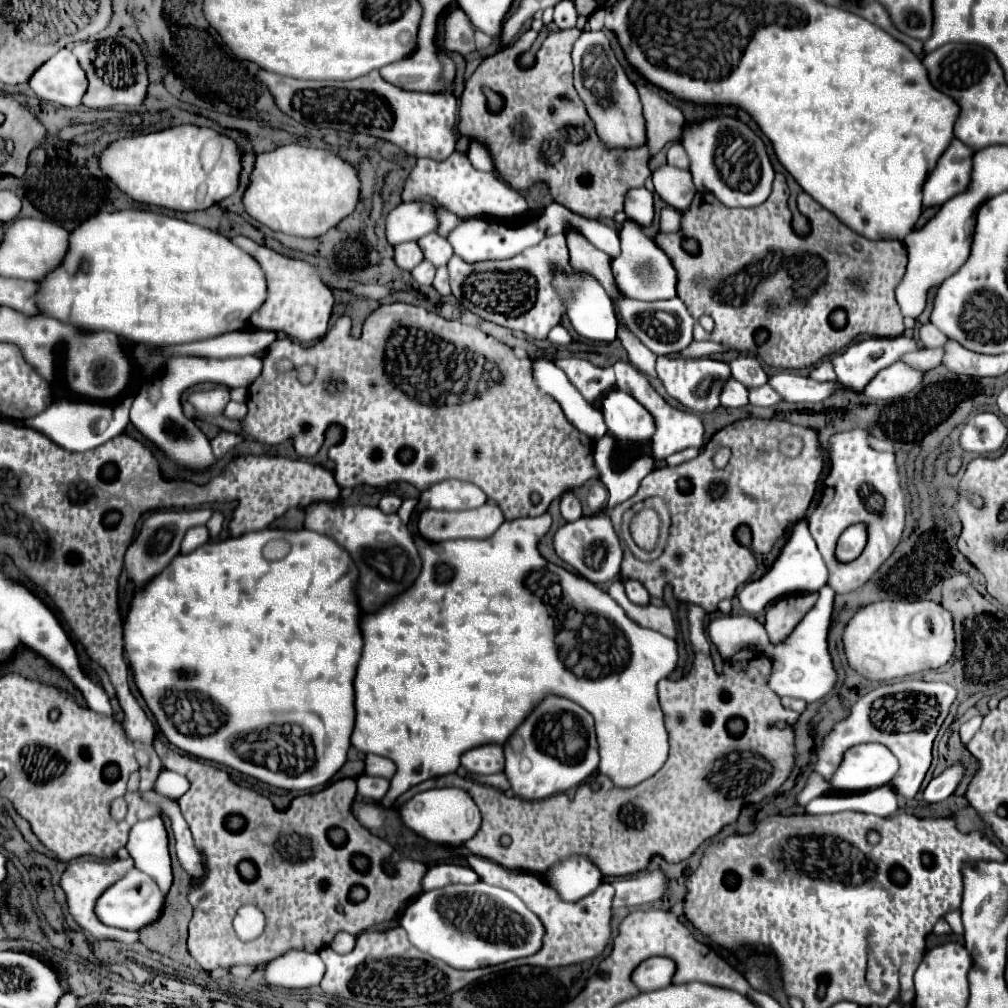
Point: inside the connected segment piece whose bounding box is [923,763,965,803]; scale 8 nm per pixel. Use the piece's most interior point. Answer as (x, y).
(940, 788)

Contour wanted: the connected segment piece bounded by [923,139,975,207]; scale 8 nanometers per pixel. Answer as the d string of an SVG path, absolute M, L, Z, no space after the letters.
M955 139L949 149L939 159L937 167L931 171L923 187L923 205L935 207L943 205L957 193L969 187L969 173L973 169L973 149Z

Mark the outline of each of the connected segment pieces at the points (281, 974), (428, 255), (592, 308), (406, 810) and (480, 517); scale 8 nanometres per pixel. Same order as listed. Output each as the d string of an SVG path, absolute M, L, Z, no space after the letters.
M289 951L273 961L269 961L265 979L271 987L303 989L319 985L325 975L325 963L319 953Z
M429 233L429 235L421 237L419 245L423 249L425 259L431 261L435 267L445 265L445 261L449 261L449 257L453 255L453 247L449 245L447 237L441 237L437 233Z
M557 271L555 273L555 281L553 281L557 293L561 295L561 299L565 301L567 307L567 315L571 319L573 329L591 341L605 341L611 343L615 341L615 333L617 333L617 317L613 311L613 301L609 299L609 295L605 293L605 289L601 287L601 283L591 277L589 273L577 273L577 275L567 275Z
M457 787L429 789L423 793L417 793L413 799L409 799L405 805L399 807L399 817L401 817L401 823L419 837L431 843L445 845L445 847L461 847L465 841L469 841L479 831L482 821L475 801L469 797L469 793Z
M487 501L477 509L435 511L425 509L419 517L419 533L433 543L449 539L487 539L505 521L501 509Z

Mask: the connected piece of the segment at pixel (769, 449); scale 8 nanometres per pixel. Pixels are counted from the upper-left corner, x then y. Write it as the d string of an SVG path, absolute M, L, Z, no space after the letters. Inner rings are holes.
M747 417L741 421L735 421L733 425L717 431L711 441L707 443L707 447L701 449L701 453L687 461L681 463L677 467L663 467L663 469L655 469L651 471L643 481L639 491L623 505L617 505L615 509L609 511L611 521L615 531L619 533L621 529L621 515L625 509L629 509L631 505L635 505L639 499L647 499L653 495L659 495L667 501L669 511L671 511L671 531L669 531L669 543L663 551L663 555L655 561L649 563L641 563L639 559L635 559L629 549L625 547L625 555L623 555L623 563L621 563L621 579L637 579L639 583L645 585L645 589L653 595L653 597L663 597L663 589L665 585L673 587L673 595L679 601L685 603L695 603L701 605L707 613L717 611L719 601L729 599L735 595L737 587L743 585L757 569L757 561L753 559L753 551L755 553L769 553L773 549L773 545L783 537L785 529L789 525L795 525L797 521L801 521L809 509L809 503L815 495L815 487L817 481L821 477L823 471L823 449L819 443L819 435L815 429L811 427L799 427L799 425L791 425L789 421L777 421L777 419L757 419L757 417ZM785 437L799 437L803 443L803 449L799 451L797 457L789 457L785 455L779 445ZM719 447L729 447L731 449L731 459L727 463L727 467L717 469L713 465L713 455L717 453ZM739 525L747 525L751 529L753 535L753 543L751 549L741 547L735 539L735 531Z

